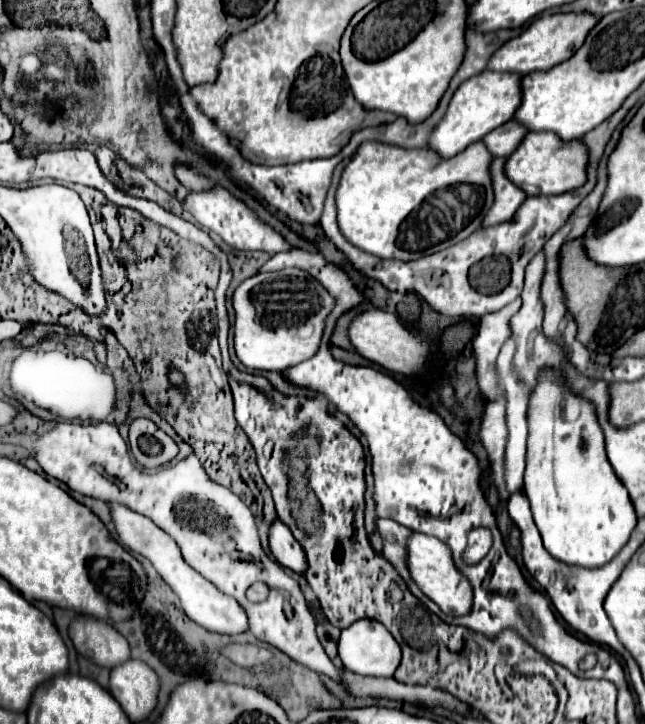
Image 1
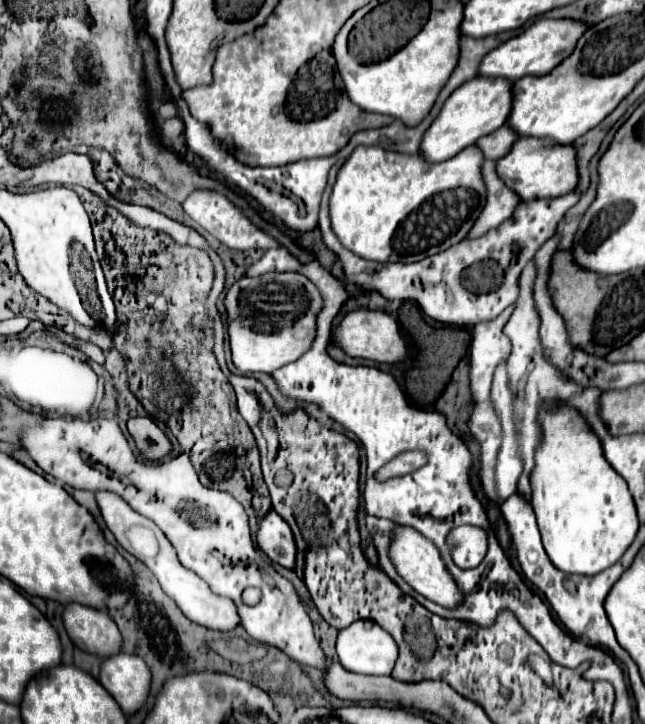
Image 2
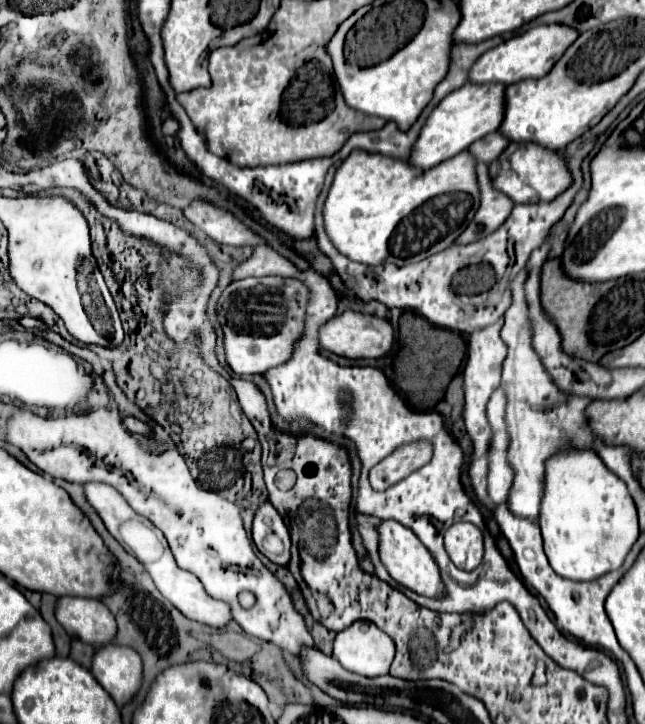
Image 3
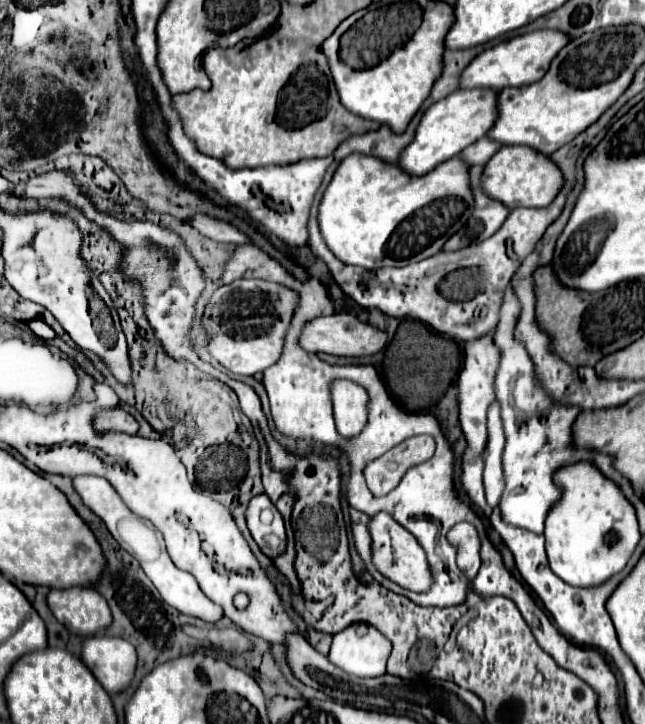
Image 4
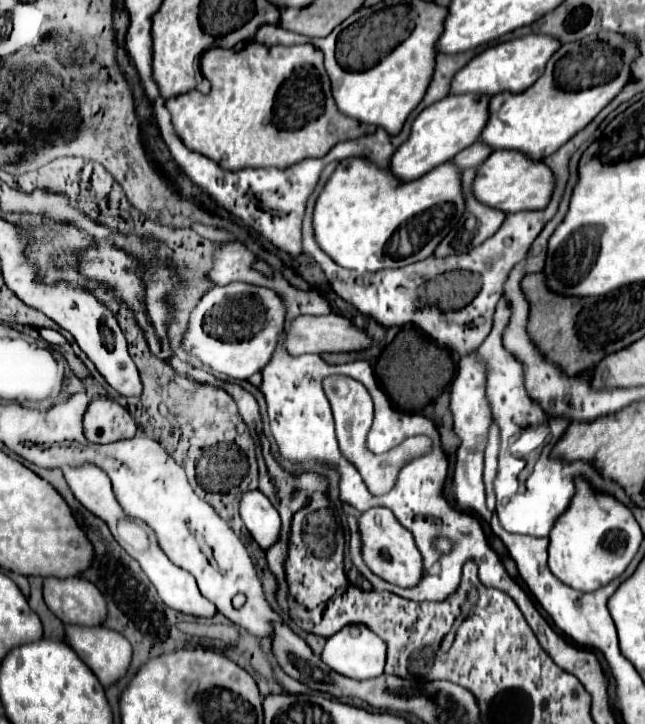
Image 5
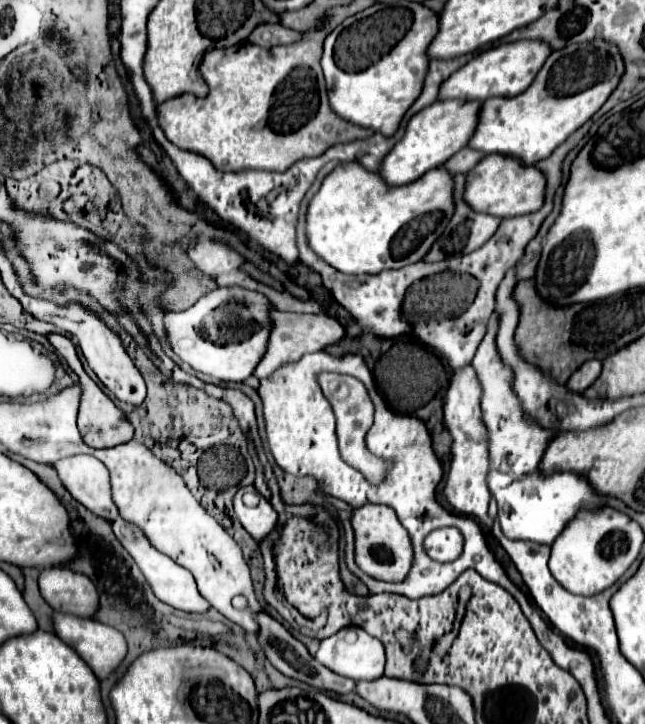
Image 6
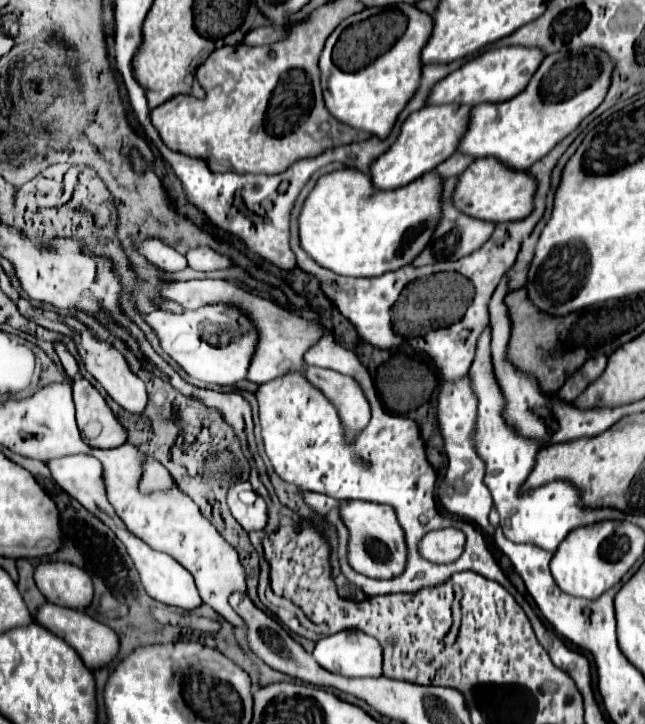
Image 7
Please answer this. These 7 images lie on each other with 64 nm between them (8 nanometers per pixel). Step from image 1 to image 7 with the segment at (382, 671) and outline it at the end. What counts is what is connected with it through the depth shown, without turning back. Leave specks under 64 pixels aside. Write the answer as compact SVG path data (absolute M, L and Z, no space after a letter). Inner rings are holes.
M342 630L338 634L318 640L312 656L322 668L326 668L328 672L334 672L334 674L342 674L348 678L382 676L382 648L376 638L372 638L360 630Z

